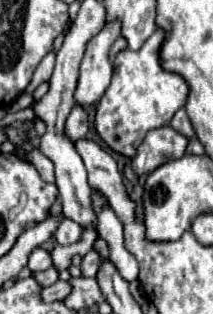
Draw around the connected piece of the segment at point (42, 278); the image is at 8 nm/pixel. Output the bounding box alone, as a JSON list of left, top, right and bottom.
[34,267,58,287]

